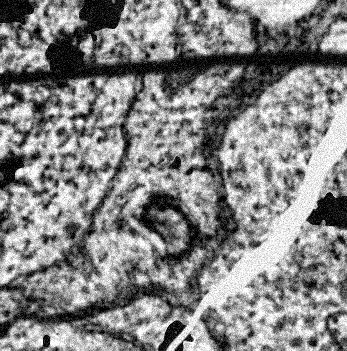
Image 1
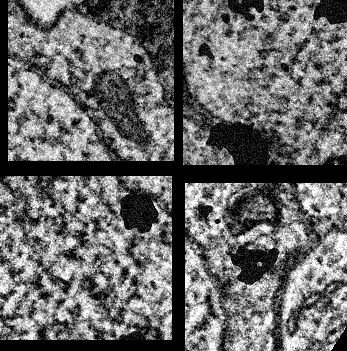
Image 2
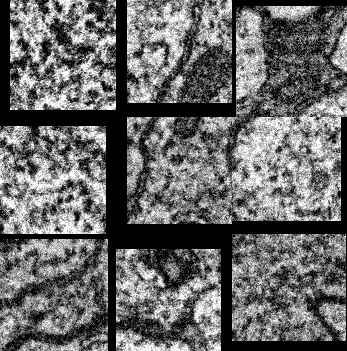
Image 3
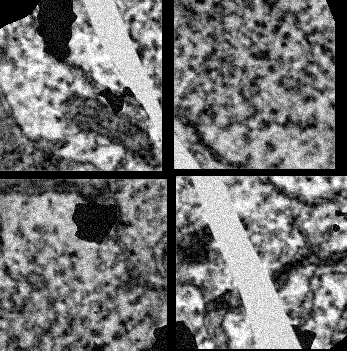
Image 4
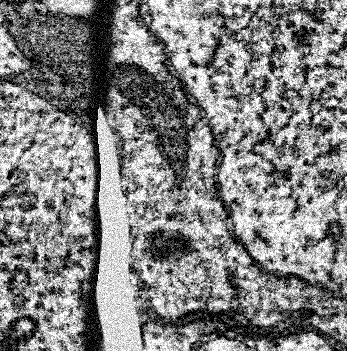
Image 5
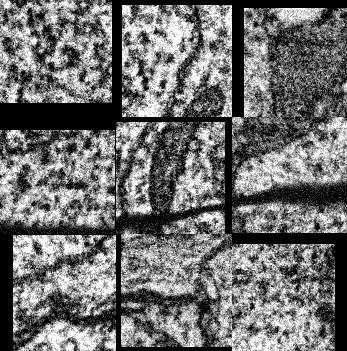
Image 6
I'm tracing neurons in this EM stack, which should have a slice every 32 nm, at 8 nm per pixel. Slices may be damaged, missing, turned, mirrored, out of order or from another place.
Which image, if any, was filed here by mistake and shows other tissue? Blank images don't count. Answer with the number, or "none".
none

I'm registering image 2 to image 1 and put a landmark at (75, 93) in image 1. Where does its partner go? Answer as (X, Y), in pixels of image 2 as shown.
(75, 216)

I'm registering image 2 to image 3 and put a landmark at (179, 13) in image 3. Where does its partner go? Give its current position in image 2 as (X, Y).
(48, 97)

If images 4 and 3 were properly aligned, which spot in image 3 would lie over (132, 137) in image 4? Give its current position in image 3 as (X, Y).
(186, 122)

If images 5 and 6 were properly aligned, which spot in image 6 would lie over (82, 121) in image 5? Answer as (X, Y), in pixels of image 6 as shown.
(281, 137)

